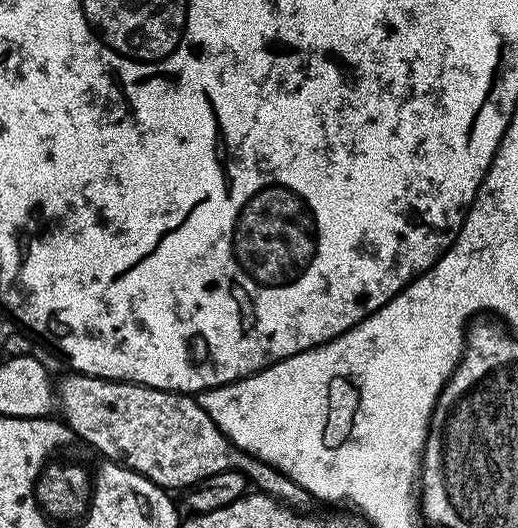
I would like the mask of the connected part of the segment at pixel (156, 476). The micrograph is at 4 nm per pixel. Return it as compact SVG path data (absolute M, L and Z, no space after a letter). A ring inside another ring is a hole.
M77 371L66 374L56 384L61 417L70 431L81 441L83 438L92 449L99 450L103 459L143 474L167 492L185 491L208 476L216 476L216 472L241 470L259 494L275 498L299 512L309 511L313 507L310 505L315 505L315 498L284 476L284 472L236 449L193 395L152 389L133 382L114 382Z

